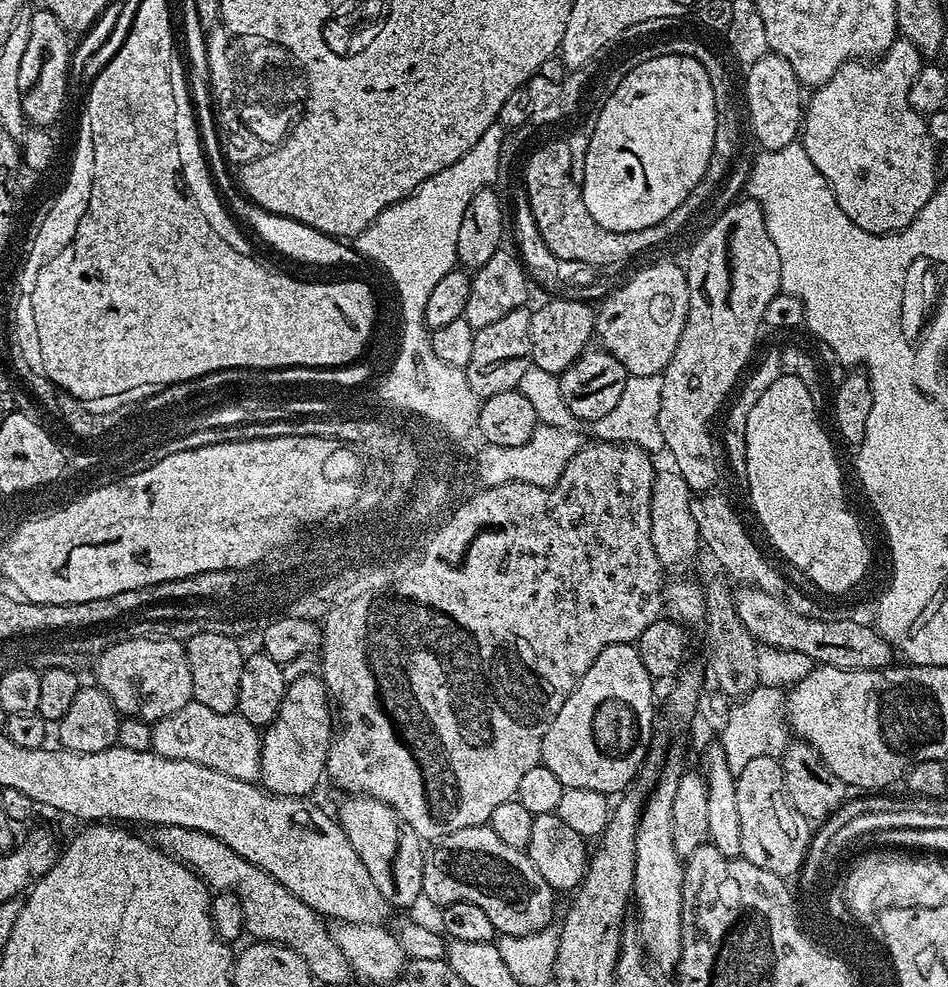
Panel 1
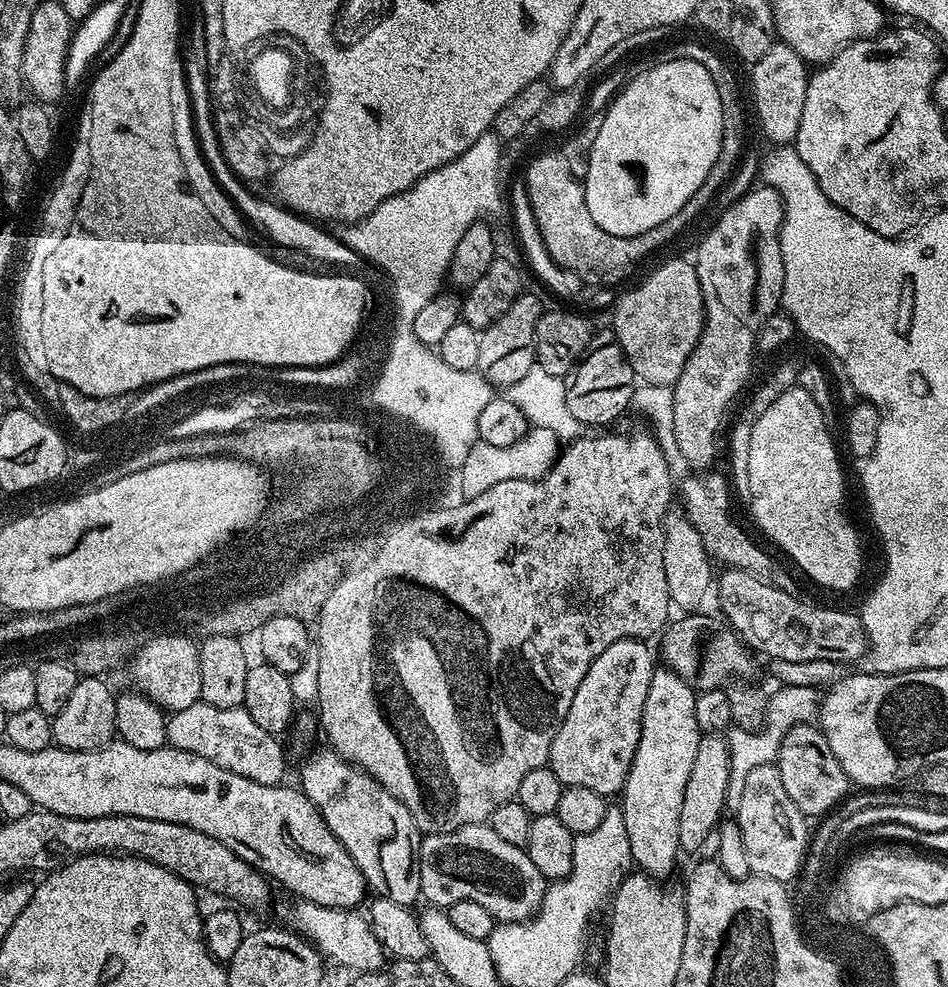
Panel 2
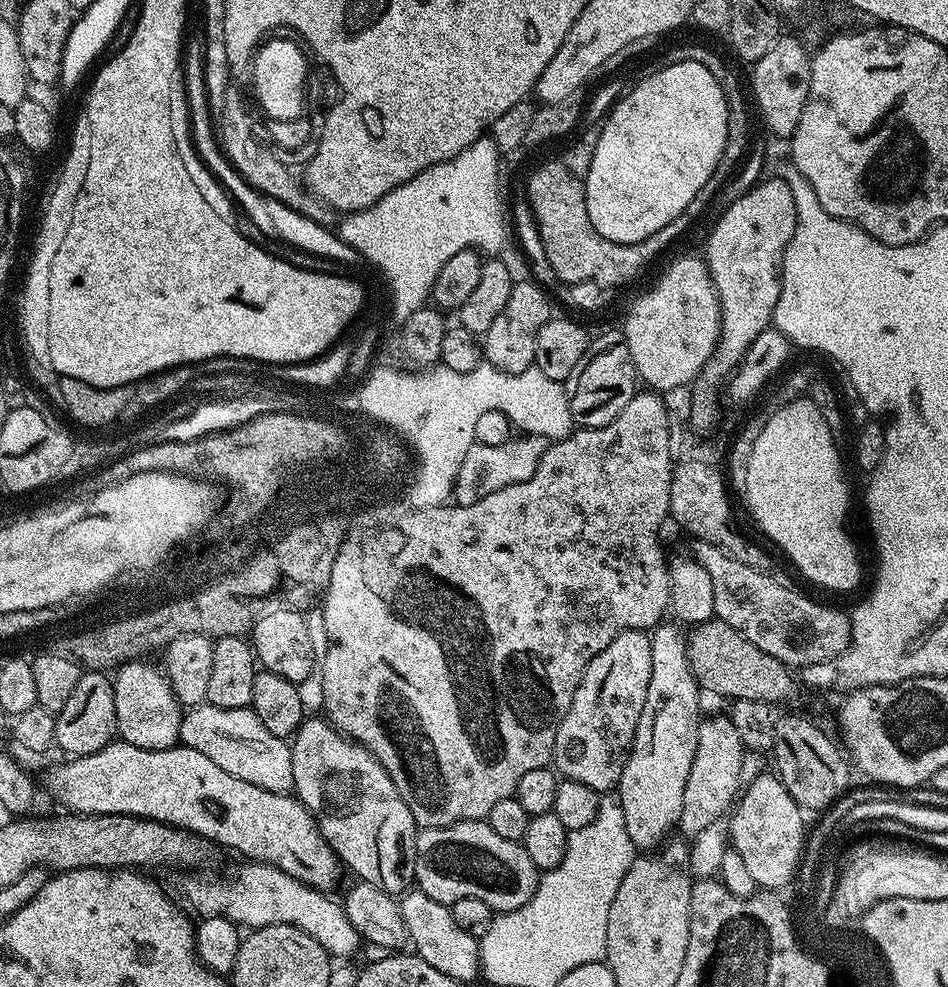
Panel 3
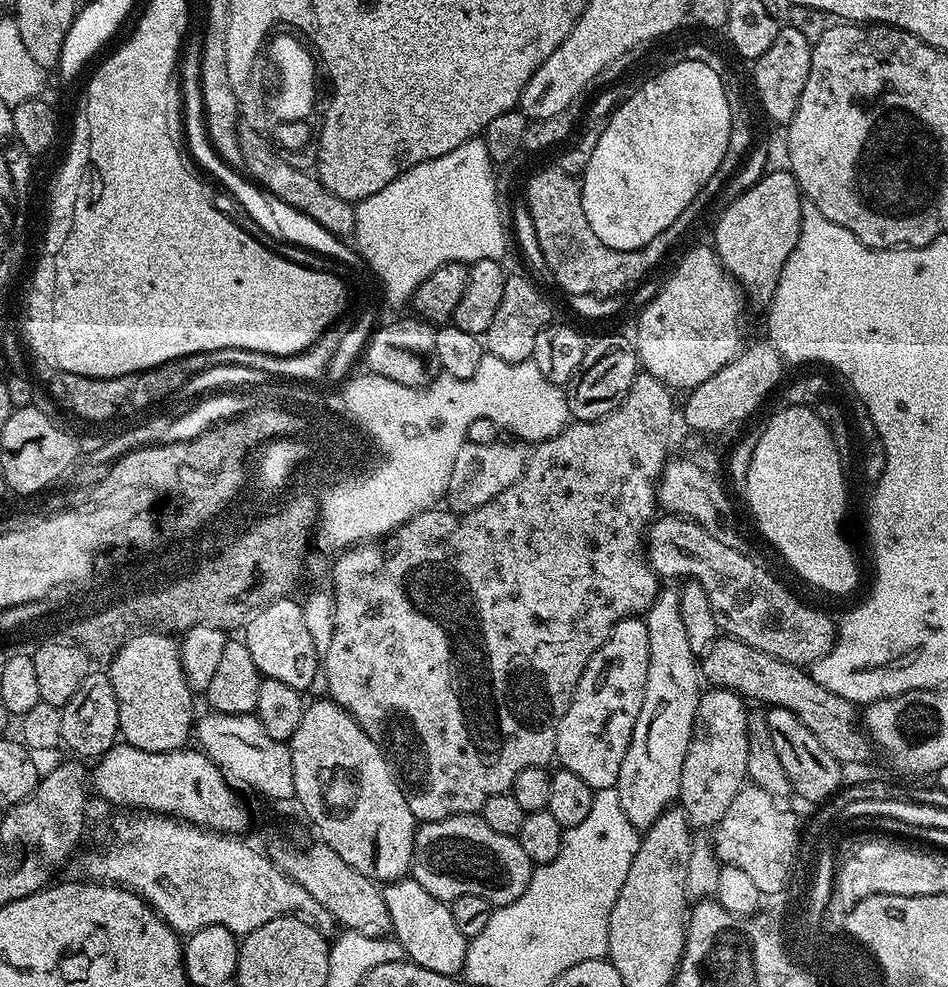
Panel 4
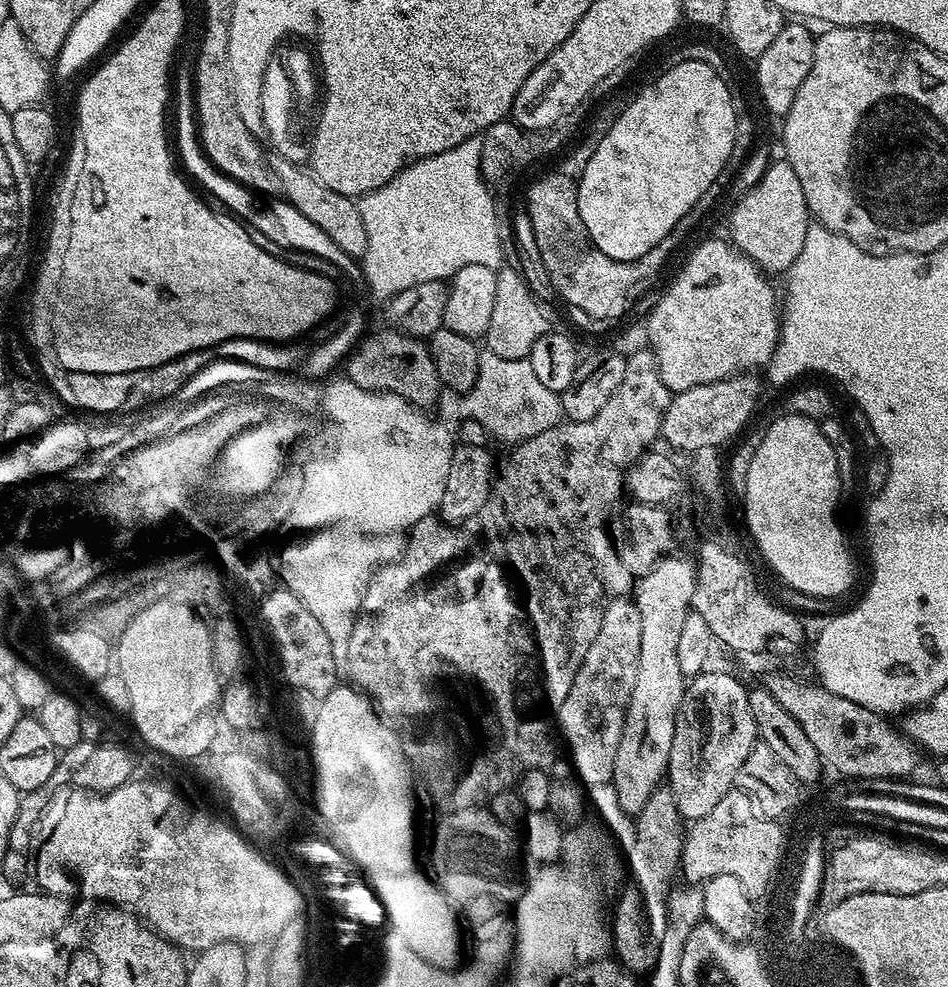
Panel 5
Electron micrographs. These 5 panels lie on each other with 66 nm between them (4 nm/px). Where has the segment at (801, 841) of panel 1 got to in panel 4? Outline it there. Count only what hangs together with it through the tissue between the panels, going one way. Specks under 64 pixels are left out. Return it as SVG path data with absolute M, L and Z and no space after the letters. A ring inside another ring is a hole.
M749 783L730 802L730 810L714 825L714 845L721 865L738 866L758 886L761 894L780 892L788 884L792 863L798 860L801 847L801 825L796 825L796 816L779 808L777 797L771 796L757 784Z

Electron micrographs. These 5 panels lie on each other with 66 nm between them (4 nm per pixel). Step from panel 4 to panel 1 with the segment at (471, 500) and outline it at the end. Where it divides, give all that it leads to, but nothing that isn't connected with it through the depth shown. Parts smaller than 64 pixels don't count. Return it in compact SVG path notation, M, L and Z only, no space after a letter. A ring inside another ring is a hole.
M539 423L534 434L530 436L530 441L524 442L522 446L483 445L478 454L478 476L481 480L479 483L492 487L518 481L539 488L552 487L562 476L570 458L579 452L583 445L584 438L581 438L577 431Z

